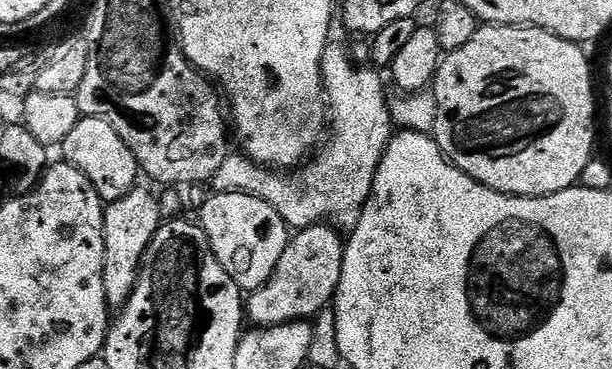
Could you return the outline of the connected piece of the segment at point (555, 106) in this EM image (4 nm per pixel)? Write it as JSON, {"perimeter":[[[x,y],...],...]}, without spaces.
{"perimeter":[[[480,24],[479,30],[460,49],[450,50],[440,60],[439,70],[435,73],[433,96],[436,99],[436,123],[433,136],[439,150],[461,171],[465,171],[477,183],[498,193],[508,193],[514,197],[544,197],[560,193],[578,186],[582,171],[593,159],[595,149],[595,89],[591,86],[591,65],[582,53],[580,46],[566,41],[545,29],[524,27],[522,25]]]}

